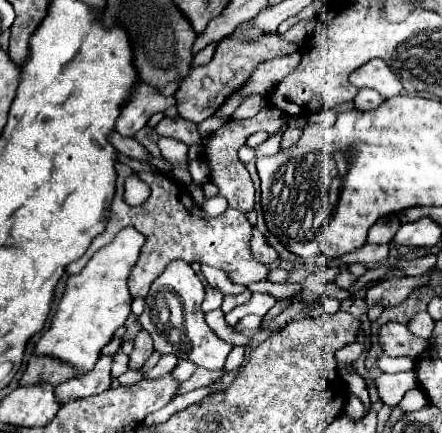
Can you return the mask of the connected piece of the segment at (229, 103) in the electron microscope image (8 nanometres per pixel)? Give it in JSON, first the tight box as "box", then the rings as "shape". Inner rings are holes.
{"box":[215,95,245,117],"shape":[[[233,95],[233,97],[229,97],[227,101],[225,101],[225,105],[215,113],[215,115],[219,115],[219,117],[225,117],[225,115],[231,115],[241,103],[243,103],[243,99],[245,99],[245,95]]]}

